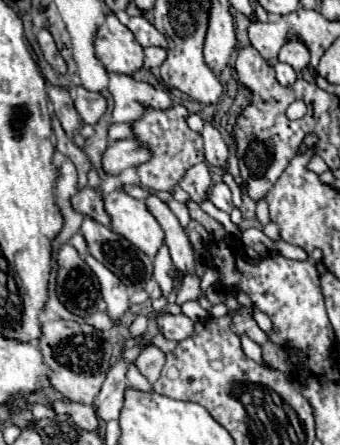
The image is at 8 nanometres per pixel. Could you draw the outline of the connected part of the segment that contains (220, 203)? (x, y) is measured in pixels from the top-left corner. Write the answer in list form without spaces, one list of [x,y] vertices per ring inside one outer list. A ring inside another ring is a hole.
[[[225,183],[213,185],[211,191],[209,191],[209,199],[211,199],[211,203],[213,203],[217,209],[221,209],[221,211],[225,211],[225,213],[231,213],[231,211],[233,211],[231,191],[229,191],[229,187],[227,187]]]

